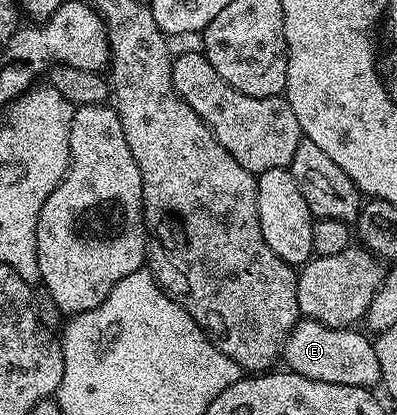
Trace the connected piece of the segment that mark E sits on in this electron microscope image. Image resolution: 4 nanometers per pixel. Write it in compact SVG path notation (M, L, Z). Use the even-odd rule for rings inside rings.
M300 319L283 343L283 362L292 373L315 382L372 389L381 381L379 361L372 339L357 331L352 327L333 329L311 319Z

